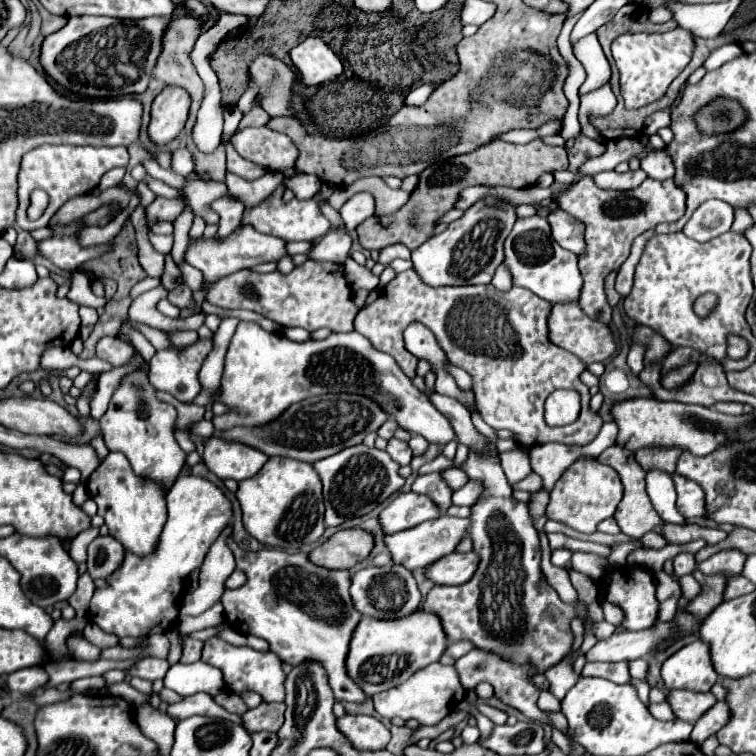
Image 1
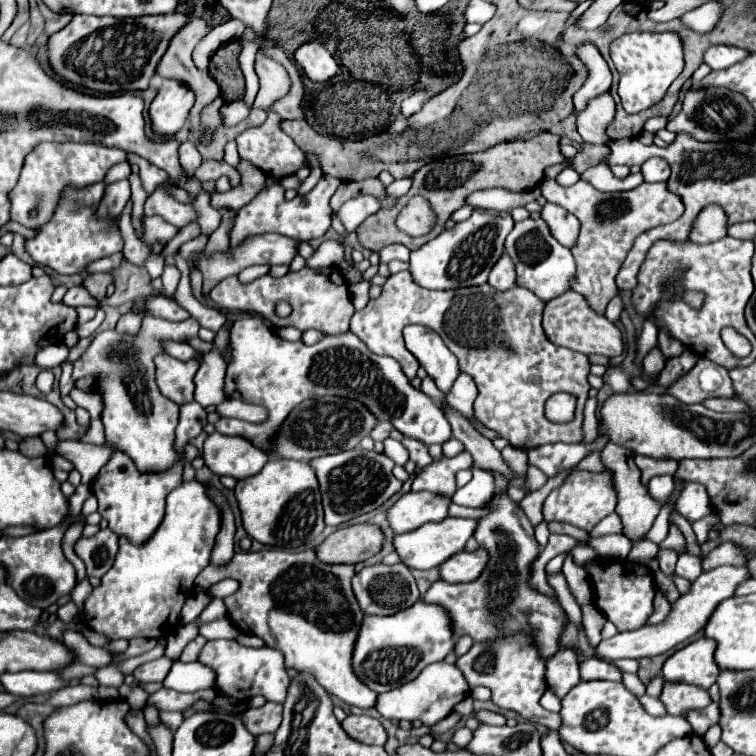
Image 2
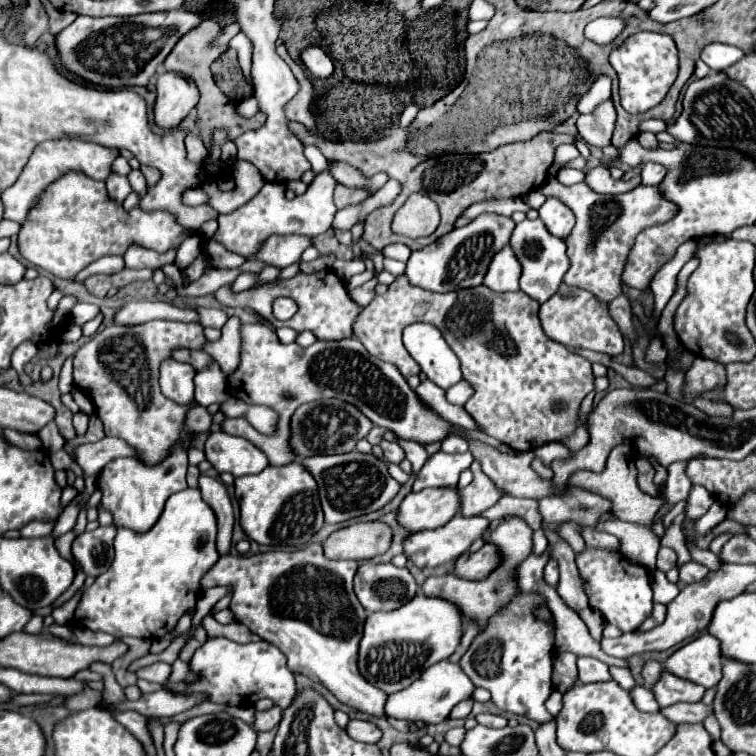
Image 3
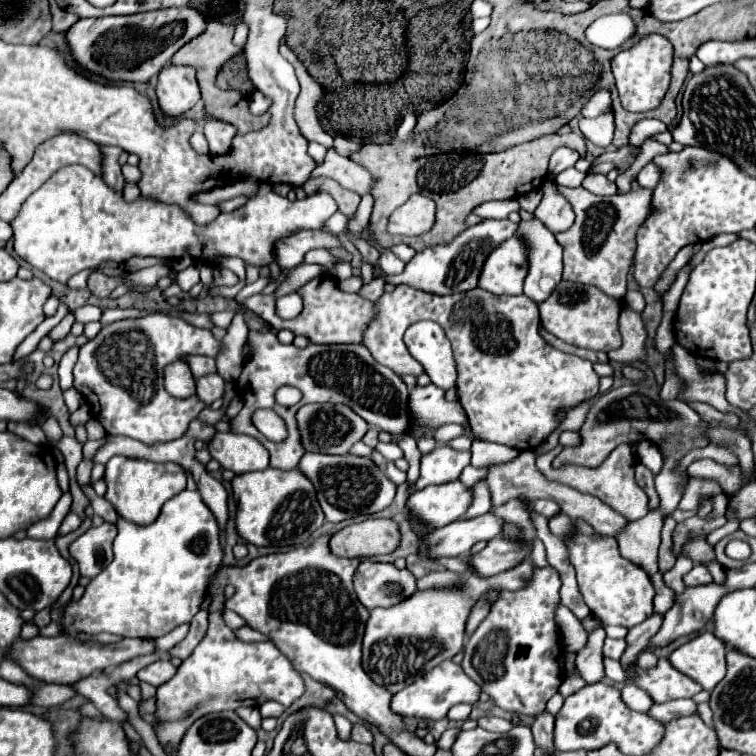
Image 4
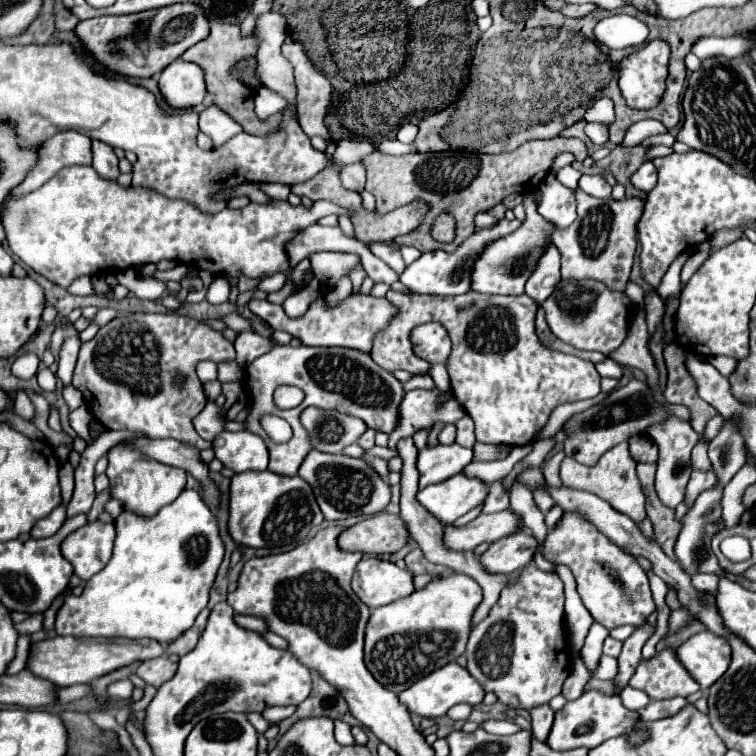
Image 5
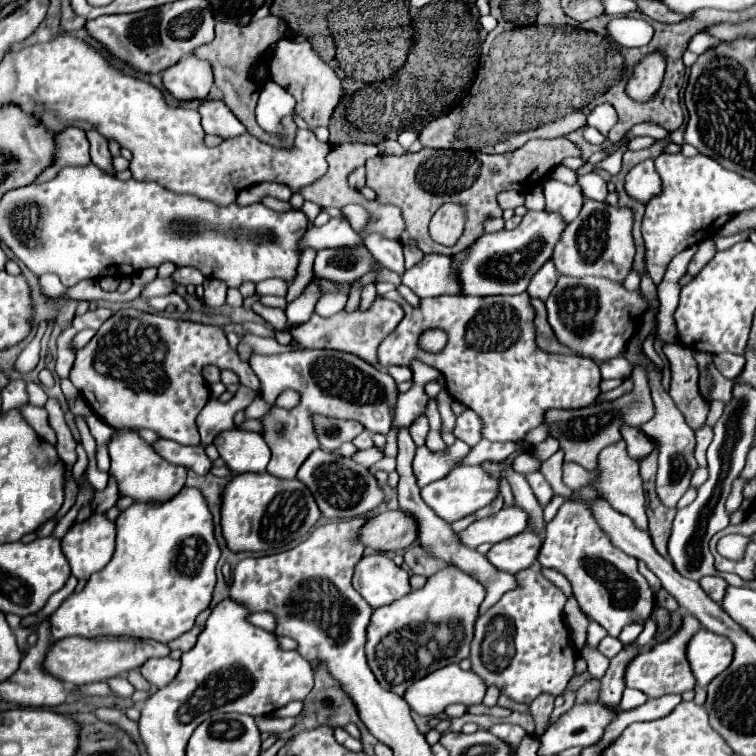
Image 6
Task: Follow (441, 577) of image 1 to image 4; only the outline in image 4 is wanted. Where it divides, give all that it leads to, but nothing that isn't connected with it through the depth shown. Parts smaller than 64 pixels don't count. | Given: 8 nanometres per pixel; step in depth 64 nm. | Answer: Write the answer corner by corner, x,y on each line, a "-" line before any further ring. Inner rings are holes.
494,538
486,544
484,550
468,556
468,560
472,560
472,568
476,568
478,576
488,578
488,576
500,574
500,572
520,564
528,554
530,554
528,544
518,544
518,542
510,542
504,538

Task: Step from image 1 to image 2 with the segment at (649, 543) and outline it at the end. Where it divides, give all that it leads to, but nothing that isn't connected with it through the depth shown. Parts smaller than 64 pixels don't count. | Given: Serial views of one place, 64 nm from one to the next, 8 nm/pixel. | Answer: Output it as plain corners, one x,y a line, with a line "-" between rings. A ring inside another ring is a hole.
670,523
670,532
659,544
659,548
672,549
676,551
678,555
686,552
685,537
675,524

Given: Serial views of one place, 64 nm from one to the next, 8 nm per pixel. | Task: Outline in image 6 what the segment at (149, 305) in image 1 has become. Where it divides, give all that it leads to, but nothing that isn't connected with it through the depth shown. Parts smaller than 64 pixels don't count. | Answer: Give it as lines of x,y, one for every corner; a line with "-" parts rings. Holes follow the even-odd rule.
126,308
114,312
96,336
78,350
70,380
90,408
114,430
148,428
160,438
196,446
200,435
194,420
210,398
202,378
206,364
242,372
242,384
254,392
258,390
258,378
238,358
238,352
230,348
222,328
-
160,342
166,350
164,360

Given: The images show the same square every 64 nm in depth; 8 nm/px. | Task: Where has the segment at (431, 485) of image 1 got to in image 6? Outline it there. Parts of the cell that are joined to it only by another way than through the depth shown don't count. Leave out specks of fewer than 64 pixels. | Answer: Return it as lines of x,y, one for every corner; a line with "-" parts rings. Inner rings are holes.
456,440
454,446
448,446
442,452
432,452
426,446
420,446
416,450
416,458
412,464
414,474
418,478
418,486
424,488
426,484
448,476
448,472
452,472
454,466
460,466
468,454
470,446
462,440

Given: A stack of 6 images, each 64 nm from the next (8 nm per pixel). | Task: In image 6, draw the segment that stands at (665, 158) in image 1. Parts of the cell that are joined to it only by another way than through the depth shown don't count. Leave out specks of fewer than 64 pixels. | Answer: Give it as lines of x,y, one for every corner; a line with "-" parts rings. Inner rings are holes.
644,160
640,164
636,164
628,176
626,176
626,192
640,200
640,202
648,202
654,194
660,192
660,176
654,168
654,162
652,160

